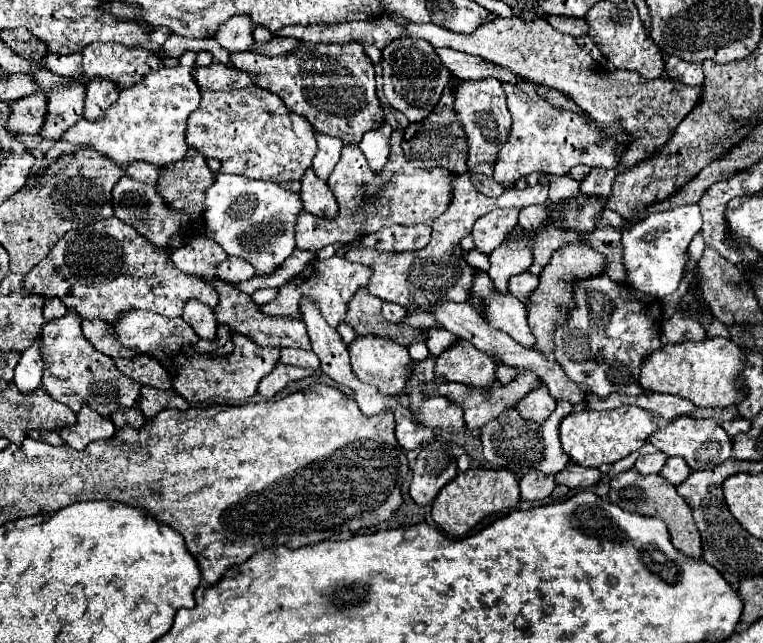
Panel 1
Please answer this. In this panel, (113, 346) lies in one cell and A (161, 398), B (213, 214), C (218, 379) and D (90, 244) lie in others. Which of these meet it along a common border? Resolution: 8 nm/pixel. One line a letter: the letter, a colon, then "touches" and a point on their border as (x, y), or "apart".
A: apart
B: apart
C: touches (122, 343)
D: touches (98, 319)

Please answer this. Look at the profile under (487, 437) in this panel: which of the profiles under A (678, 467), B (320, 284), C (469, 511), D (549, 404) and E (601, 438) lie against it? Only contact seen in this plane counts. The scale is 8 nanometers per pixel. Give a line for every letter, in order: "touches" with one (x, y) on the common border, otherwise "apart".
A: apart
B: apart
C: touches (505, 469)
D: touches (537, 421)
E: touches (559, 437)

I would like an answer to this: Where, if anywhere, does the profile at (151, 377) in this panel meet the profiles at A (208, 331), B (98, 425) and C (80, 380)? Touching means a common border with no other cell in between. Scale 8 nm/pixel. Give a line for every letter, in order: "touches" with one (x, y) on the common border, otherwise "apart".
A: apart
B: apart
C: touches (124, 373)

